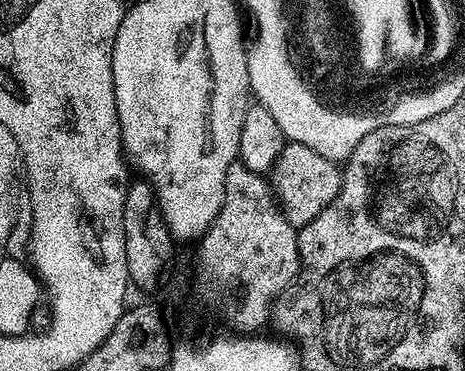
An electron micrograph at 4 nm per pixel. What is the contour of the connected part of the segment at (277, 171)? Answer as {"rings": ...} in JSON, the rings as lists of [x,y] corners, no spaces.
{"rings":[[[288,142],[284,145],[278,160],[270,171],[270,185],[284,217],[291,226],[299,228],[310,224],[310,220],[314,220],[314,216],[318,216],[318,212],[325,210],[335,200],[340,191],[341,173],[341,167],[337,163],[331,162],[326,156],[318,156],[318,152],[314,152],[314,148],[306,148],[306,144]]]}

